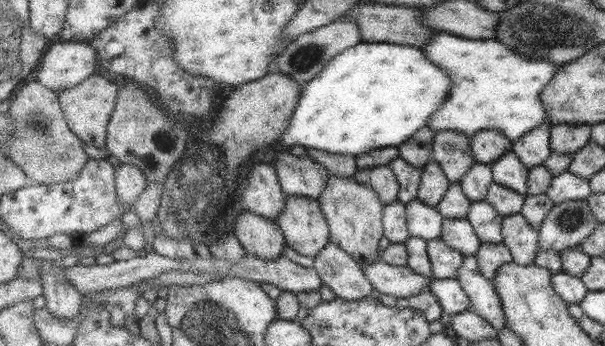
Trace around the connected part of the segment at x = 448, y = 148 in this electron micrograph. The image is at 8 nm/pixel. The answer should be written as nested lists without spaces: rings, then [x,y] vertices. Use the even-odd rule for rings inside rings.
[[[454,130],[435,132],[435,159],[452,182],[460,182],[476,163],[472,141],[467,135]]]

